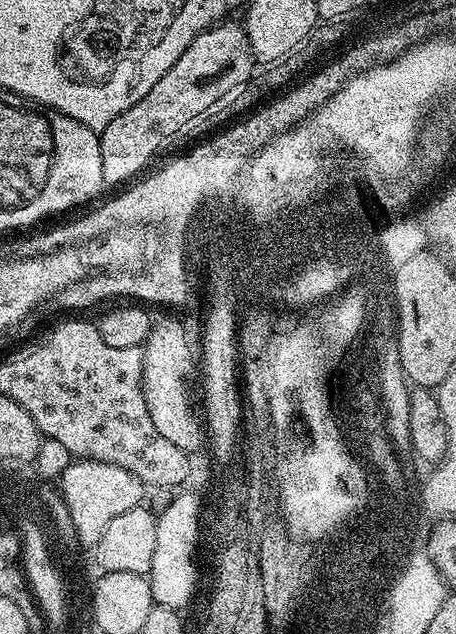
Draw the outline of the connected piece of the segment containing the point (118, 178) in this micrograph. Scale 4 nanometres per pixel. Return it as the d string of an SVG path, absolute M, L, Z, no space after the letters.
M234 19L223 20L196 35L196 39L188 43L188 51L184 51L184 55L172 63L164 79L160 79L160 83L156 83L156 87L152 87L152 91L140 99L140 103L132 103L124 115L116 115L116 119L112 119L112 123L101 130L100 163L102 180L107 186L121 186L137 178L143 172L141 169L174 136L184 134L188 123L196 115L203 114L228 91L235 90L253 78L256 62L250 50L250 40L245 28L239 22L237 25L230 20Z

